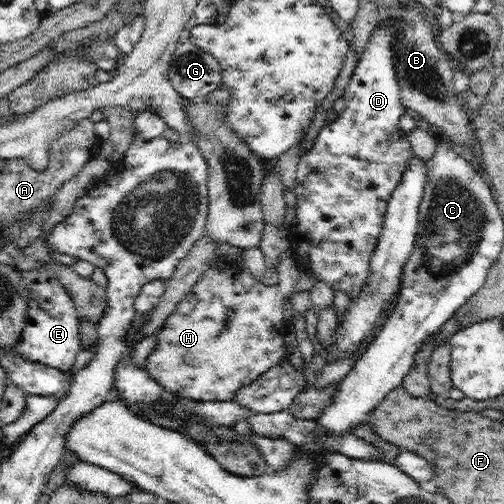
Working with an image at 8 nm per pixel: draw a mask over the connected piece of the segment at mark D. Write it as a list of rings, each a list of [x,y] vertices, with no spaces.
[[[378,22],[378,24],[376,24],[374,32],[370,34],[370,42],[368,42],[368,46],[364,48],[364,52],[359,55],[354,74],[352,74],[352,78],[350,78],[346,90],[344,90],[343,98],[346,101],[346,108],[338,114],[337,119],[332,122],[327,121],[326,124],[322,126],[320,134],[318,134],[316,140],[314,140],[314,146],[312,146],[309,151],[302,154],[297,166],[296,186],[294,186],[293,190],[297,198],[297,226],[294,230],[299,231],[300,237],[304,237],[304,241],[302,241],[303,250],[296,254],[296,258],[300,261],[302,270],[311,268],[318,281],[330,283],[330,287],[334,289],[334,292],[344,291],[344,293],[348,294],[350,297],[360,294],[360,290],[367,285],[367,280],[371,271],[371,256],[374,249],[377,247],[380,231],[383,229],[388,201],[390,200],[392,190],[398,186],[398,182],[400,182],[404,170],[408,168],[408,160],[412,158],[413,154],[408,137],[398,125],[400,116],[406,113],[407,109],[401,104],[402,98],[400,95],[400,85],[397,81],[394,53],[392,50],[394,39],[395,28],[393,28],[391,24],[388,24],[388,26],[383,22]]]

